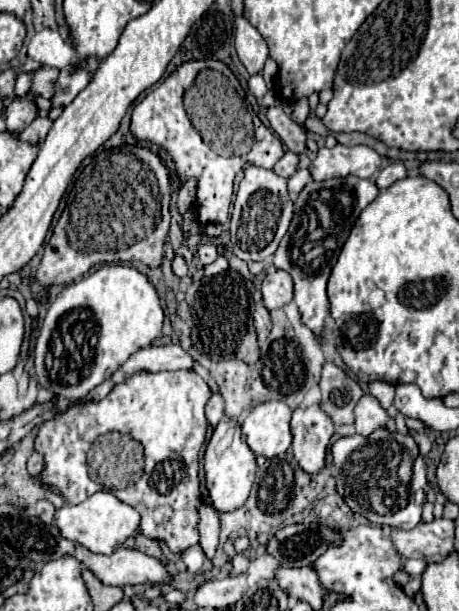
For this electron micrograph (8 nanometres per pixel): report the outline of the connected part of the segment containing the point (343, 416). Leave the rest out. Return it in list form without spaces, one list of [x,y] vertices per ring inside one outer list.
[[[326,363],[320,379],[322,389],[322,411],[332,419],[334,425],[354,425],[354,405],[364,395],[360,385],[348,377],[346,371],[334,363]]]

